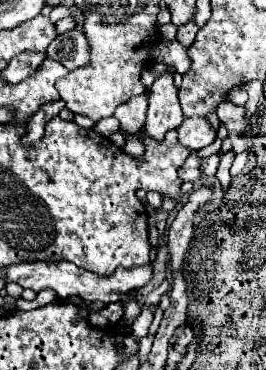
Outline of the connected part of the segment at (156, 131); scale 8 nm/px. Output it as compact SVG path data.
M165 72L151 86L145 130L141 134L135 134L135 138L139 140L153 138L155 142L163 142L167 130L181 126L183 120L185 118L177 100L177 88L173 84L173 76L171 72Z

